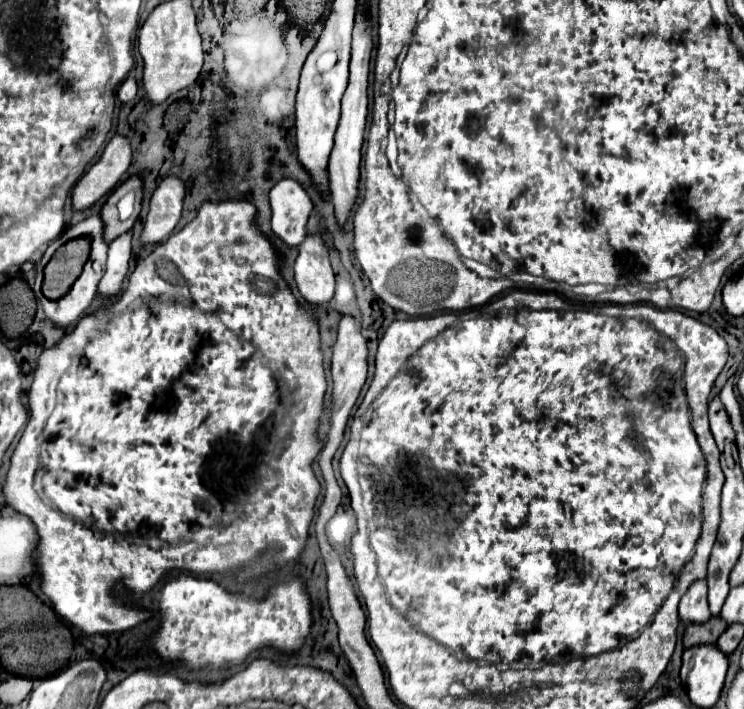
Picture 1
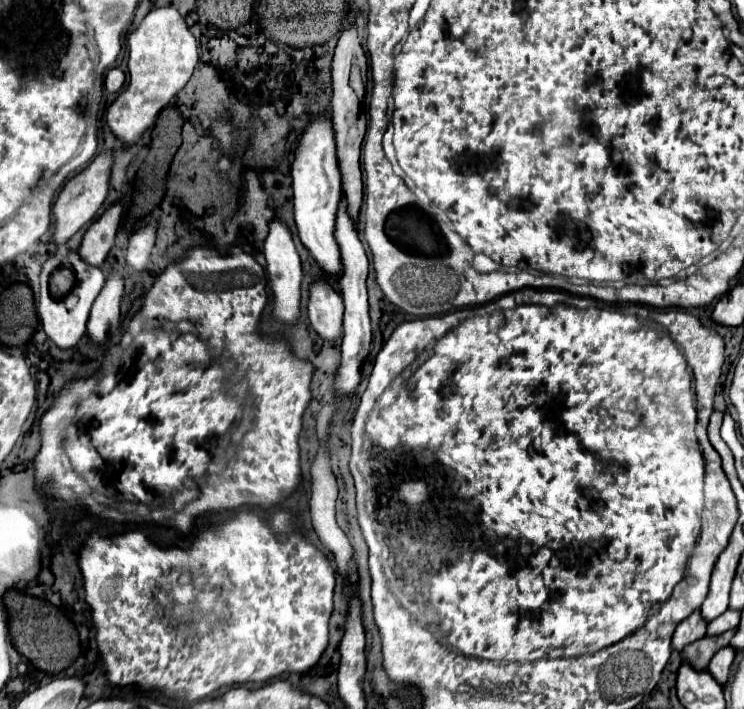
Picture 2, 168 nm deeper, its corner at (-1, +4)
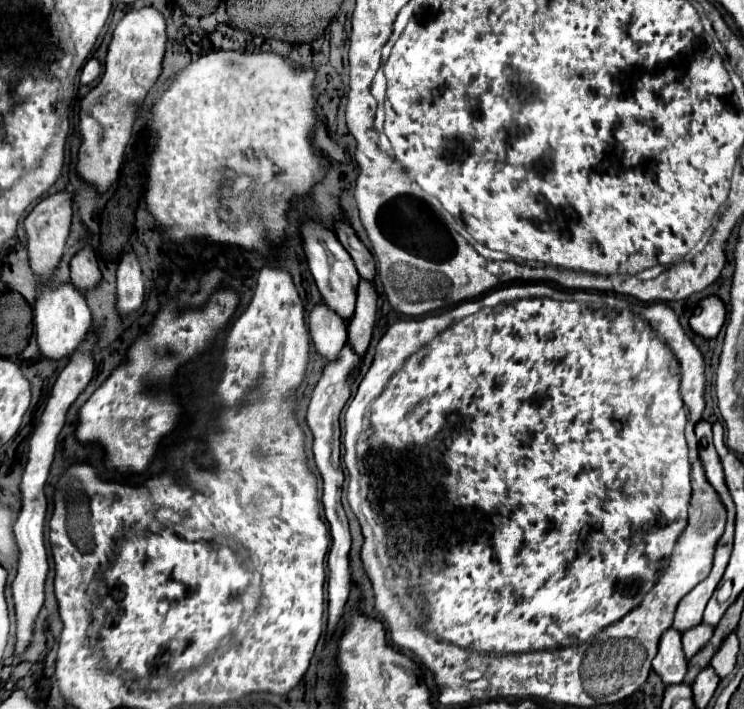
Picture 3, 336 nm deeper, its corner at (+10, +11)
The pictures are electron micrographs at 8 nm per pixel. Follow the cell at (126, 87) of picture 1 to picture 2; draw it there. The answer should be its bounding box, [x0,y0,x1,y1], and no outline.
[104,68,126,92]

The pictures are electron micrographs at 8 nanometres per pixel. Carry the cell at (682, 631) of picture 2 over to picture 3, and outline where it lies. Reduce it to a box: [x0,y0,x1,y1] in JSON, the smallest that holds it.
[653,627,687,685]

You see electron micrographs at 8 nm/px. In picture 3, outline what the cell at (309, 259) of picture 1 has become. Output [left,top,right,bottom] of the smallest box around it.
[309,301,347,359]

